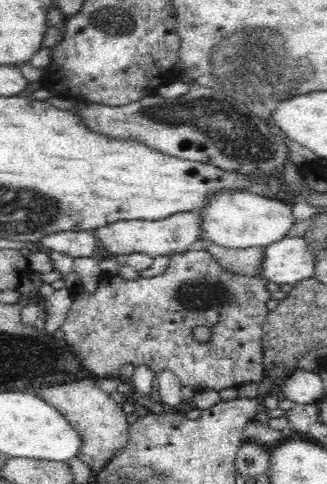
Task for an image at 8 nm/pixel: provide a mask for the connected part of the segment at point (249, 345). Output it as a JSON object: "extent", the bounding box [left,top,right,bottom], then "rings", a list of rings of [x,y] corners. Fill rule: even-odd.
{"extent":[60,250,272,392],"rings":[[[188,250],[183,253],[176,253],[171,258],[166,271],[159,276],[154,276],[154,278],[141,277],[136,280],[125,280],[118,275],[108,276],[104,273],[102,278],[98,280],[97,289],[92,293],[86,291],[86,289],[82,287],[82,284],[70,288],[69,291],[73,296],[73,301],[66,320],[60,328],[63,332],[61,337],[64,338],[64,343],[74,352],[75,356],[79,356],[80,364],[99,378],[110,377],[119,379],[119,370],[124,364],[133,364],[134,367],[140,366],[140,364],[146,364],[154,374],[160,374],[162,370],[173,372],[181,382],[181,386],[188,386],[188,388],[192,388],[195,392],[206,390],[219,392],[220,390],[224,390],[224,388],[237,388],[247,383],[255,383],[258,385],[265,375],[262,353],[263,330],[261,328],[272,305],[272,299],[270,299],[271,292],[267,291],[265,287],[266,284],[267,281],[264,281],[264,279],[260,277],[224,271],[220,263],[206,250]],[[196,326],[205,326],[210,329],[212,340],[210,340],[208,344],[200,344],[192,337],[192,330],[194,330]]]}

